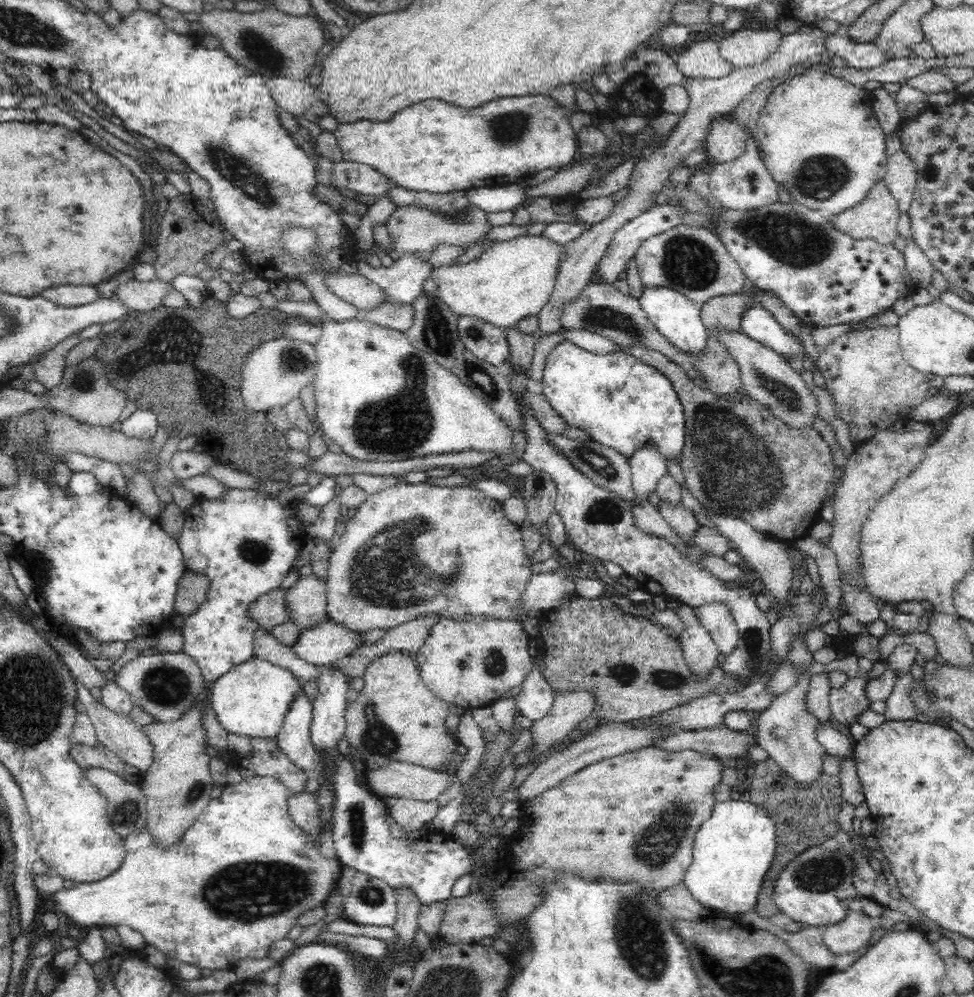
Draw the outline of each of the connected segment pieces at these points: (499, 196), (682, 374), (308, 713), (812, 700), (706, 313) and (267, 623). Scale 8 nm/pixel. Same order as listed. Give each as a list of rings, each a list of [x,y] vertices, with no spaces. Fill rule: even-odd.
[[[524,180],[515,183],[500,184],[498,187],[472,188],[465,192],[466,201],[471,207],[486,213],[498,211],[514,211],[526,203]]]
[[[646,346],[625,347],[625,352],[662,371],[678,395],[684,409],[685,426],[680,463],[685,486],[692,492],[693,498],[710,512],[741,518],[751,523],[756,530],[768,532],[778,540],[794,542],[806,538],[815,523],[822,520],[821,508],[827,498],[827,490],[834,485],[835,478],[829,446],[814,426],[793,428],[785,425],[752,397],[741,401],[720,399],[708,389],[696,386],[694,379],[688,379],[686,369]]]
[[[298,692],[276,736],[283,753],[305,772],[315,770],[319,765],[319,753],[310,738],[312,719],[313,703],[304,692]]]
[[[818,674],[809,680],[808,689],[806,689],[806,707],[808,712],[814,715],[820,723],[837,721],[832,714],[829,705],[829,696],[831,693],[830,682],[827,674]]]
[[[748,294],[715,296],[699,304],[702,323],[707,333],[722,332],[736,334],[740,329],[740,316],[753,297]]]
[[[280,588],[260,596],[250,606],[248,617],[264,629],[291,621],[288,615],[288,589]]]

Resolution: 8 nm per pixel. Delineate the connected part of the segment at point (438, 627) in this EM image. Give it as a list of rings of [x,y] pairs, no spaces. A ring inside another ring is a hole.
[[[471,616],[466,620],[440,619],[430,629],[428,638],[418,651],[419,674],[426,686],[440,700],[456,704],[463,709],[477,709],[490,706],[504,693],[524,683],[535,662],[529,653],[529,636],[520,621],[486,619]]]

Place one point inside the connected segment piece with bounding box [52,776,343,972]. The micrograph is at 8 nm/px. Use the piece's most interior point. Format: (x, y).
(161, 891)

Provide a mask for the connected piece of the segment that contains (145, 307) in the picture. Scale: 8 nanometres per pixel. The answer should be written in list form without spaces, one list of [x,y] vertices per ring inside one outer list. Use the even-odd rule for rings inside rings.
[[[156,278],[150,282],[130,280],[121,284],[114,294],[117,294],[129,311],[148,312],[160,305],[170,288],[171,283]]]

